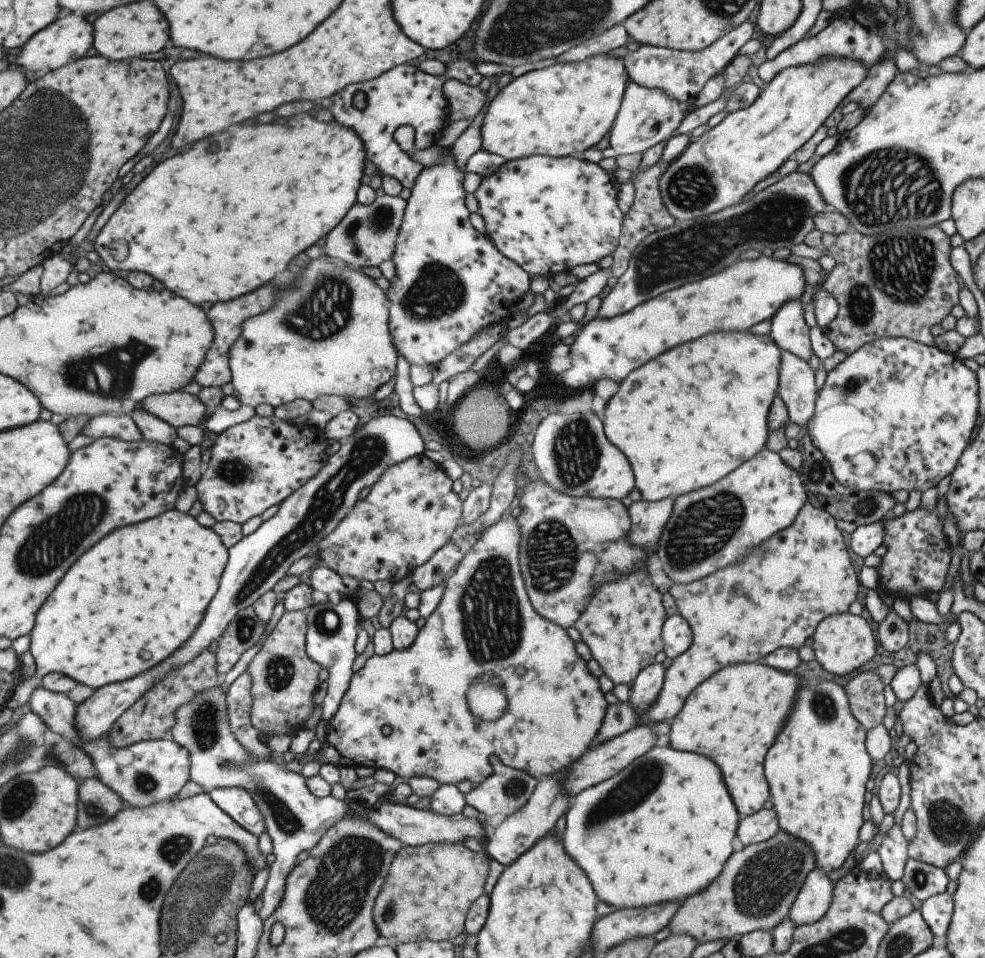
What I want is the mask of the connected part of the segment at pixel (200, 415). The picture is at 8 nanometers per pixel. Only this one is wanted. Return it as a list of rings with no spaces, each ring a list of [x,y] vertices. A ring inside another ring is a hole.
[[[183,391],[147,396],[139,407],[173,428],[195,426],[207,416],[205,404],[197,396]]]

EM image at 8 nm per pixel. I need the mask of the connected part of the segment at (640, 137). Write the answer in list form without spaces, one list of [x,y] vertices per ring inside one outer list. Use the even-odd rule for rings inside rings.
[[[628,80],[621,97],[617,116],[615,116],[608,132],[609,147],[616,155],[645,152],[647,148],[655,146],[657,142],[670,139],[671,132],[675,132],[675,128],[679,126],[686,113],[685,106],[674,98],[669,98],[663,90],[643,88],[643,86]]]

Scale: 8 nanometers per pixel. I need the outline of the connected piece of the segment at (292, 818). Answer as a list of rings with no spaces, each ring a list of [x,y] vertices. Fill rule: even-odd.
[[[219,687],[199,692],[187,704],[181,704],[175,710],[175,724],[169,730],[168,737],[189,752],[189,781],[195,782],[203,793],[221,787],[243,788],[261,812],[265,832],[271,840],[273,856],[267,884],[260,897],[261,906],[257,908],[259,918],[265,920],[281,902],[285,877],[297,863],[297,854],[311,850],[329,826],[341,818],[351,816],[346,801],[331,795],[313,796],[305,786],[305,779],[300,774],[287,770],[285,765],[281,766],[269,758],[253,760],[229,732],[225,693]]]

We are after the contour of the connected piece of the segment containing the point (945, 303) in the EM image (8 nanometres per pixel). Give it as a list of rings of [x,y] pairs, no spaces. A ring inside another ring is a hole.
[[[933,225],[931,228],[897,228],[893,232],[887,232],[887,234],[881,234],[881,236],[865,236],[855,230],[849,230],[845,234],[839,234],[839,236],[833,236],[832,234],[822,233],[820,238],[819,248],[827,253],[834,260],[834,267],[828,273],[825,282],[822,284],[822,288],[827,290],[829,294],[833,295],[833,298],[837,301],[838,310],[835,318],[828,324],[824,329],[824,334],[827,336],[829,341],[833,344],[835,350],[843,352],[845,354],[851,354],[855,352],[857,348],[863,346],[863,344],[877,340],[878,338],[885,337],[905,337],[925,346],[935,347],[933,344],[934,336],[931,335],[929,328],[933,324],[940,324],[941,320],[945,316],[949,315],[949,311],[955,304],[958,304],[958,292],[959,284],[957,284],[957,273],[951,268],[949,264],[949,255],[952,247],[949,244],[949,237],[945,235],[937,226]]]

